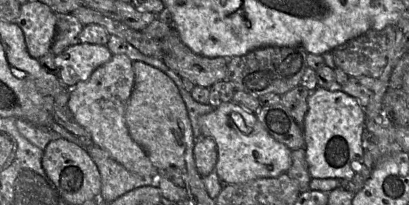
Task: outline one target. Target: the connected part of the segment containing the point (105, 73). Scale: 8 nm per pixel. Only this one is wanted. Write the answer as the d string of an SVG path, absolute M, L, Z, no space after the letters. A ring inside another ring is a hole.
M113 55L107 63L98 67L87 80L77 83L70 89L68 105L76 121L91 135L94 145L108 152L112 159L128 171L139 175L157 177L158 170L153 166L143 148L131 138L125 121L127 103L134 88L132 62L126 55Z

